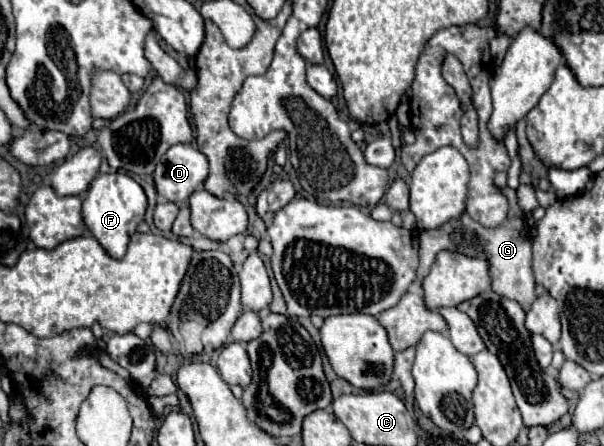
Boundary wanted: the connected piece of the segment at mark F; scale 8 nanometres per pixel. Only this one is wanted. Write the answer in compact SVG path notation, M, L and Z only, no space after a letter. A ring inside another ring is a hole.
M109 173L109 175L97 175L85 197L83 197L83 221L87 225L87 229L93 233L93 237L101 243L101 247L113 257L113 259L121 259L127 251L127 243L131 239L131 235L135 233L137 225L143 221L145 217L145 207L147 207L147 197L145 191L141 189L141 185L131 179L125 173Z

